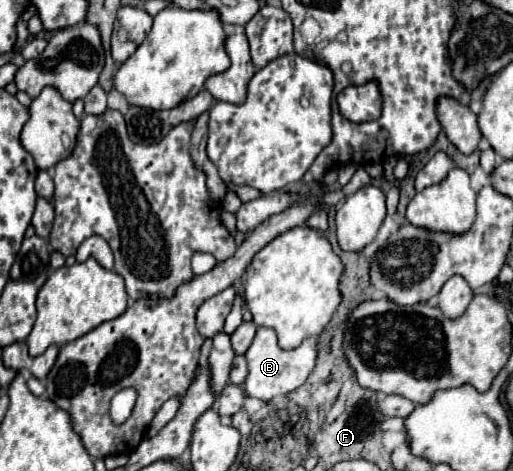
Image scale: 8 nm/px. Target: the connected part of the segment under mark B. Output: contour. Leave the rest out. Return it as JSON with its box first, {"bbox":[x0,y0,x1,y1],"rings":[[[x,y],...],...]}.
{"bbox":[245,327,317,403],"rings":[[[259,327],[251,347],[245,353],[245,359],[249,365],[249,375],[245,381],[247,395],[261,399],[265,403],[269,403],[275,397],[285,397],[287,393],[291,393],[293,389],[297,389],[299,385],[303,385],[307,381],[309,373],[315,367],[315,355],[317,355],[317,339],[305,339],[305,343],[301,343],[301,347],[297,347],[293,351],[285,351],[277,345],[277,335],[273,329]]]}

